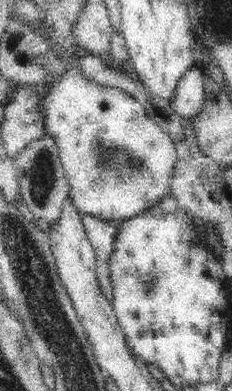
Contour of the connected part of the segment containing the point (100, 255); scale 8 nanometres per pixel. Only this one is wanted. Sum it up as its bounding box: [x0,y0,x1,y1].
[81,215,119,299]

